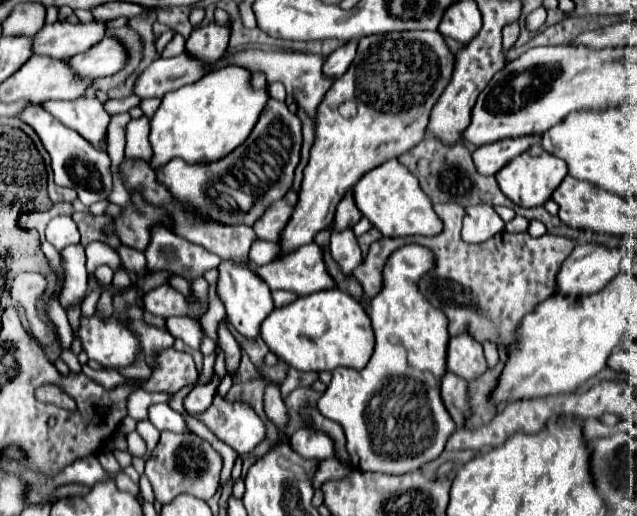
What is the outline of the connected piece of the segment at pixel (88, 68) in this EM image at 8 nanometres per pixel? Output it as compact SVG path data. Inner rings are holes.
M105 37L101 43L93 45L89 51L71 57L69 63L81 77L105 77L115 75L127 65L129 53L117 37Z

